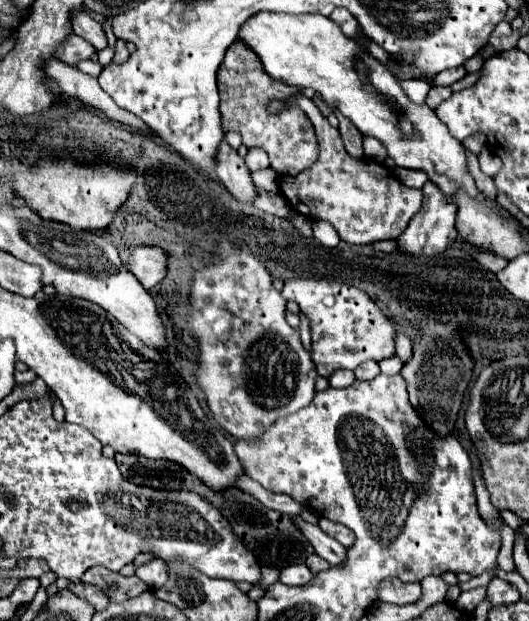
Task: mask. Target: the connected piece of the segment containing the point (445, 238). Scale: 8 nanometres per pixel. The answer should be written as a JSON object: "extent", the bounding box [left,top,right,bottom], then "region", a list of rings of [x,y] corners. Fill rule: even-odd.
{"extent":[395,182,457,256],"region":[[[431,182],[423,186],[423,206],[411,218],[407,230],[395,240],[397,242],[397,252],[399,254],[417,254],[417,256],[437,256],[443,254],[457,238],[455,230],[455,216],[457,216],[457,206],[449,202],[445,194],[439,192],[439,188]]]}

